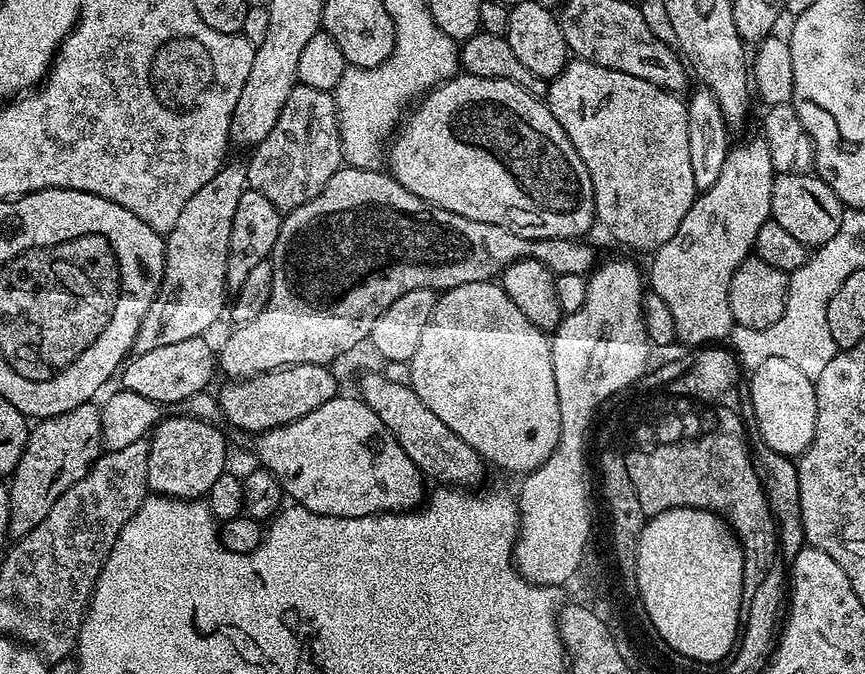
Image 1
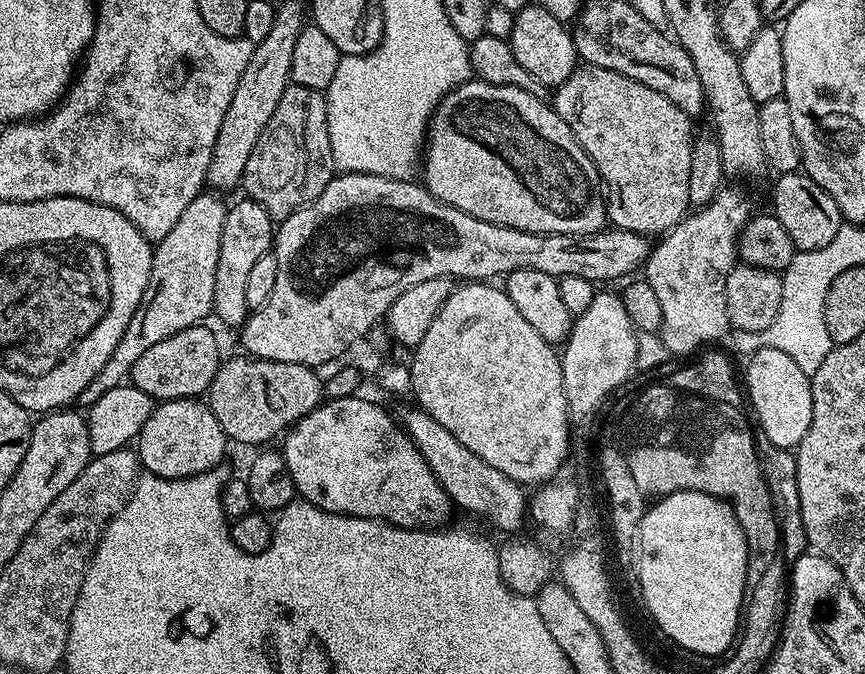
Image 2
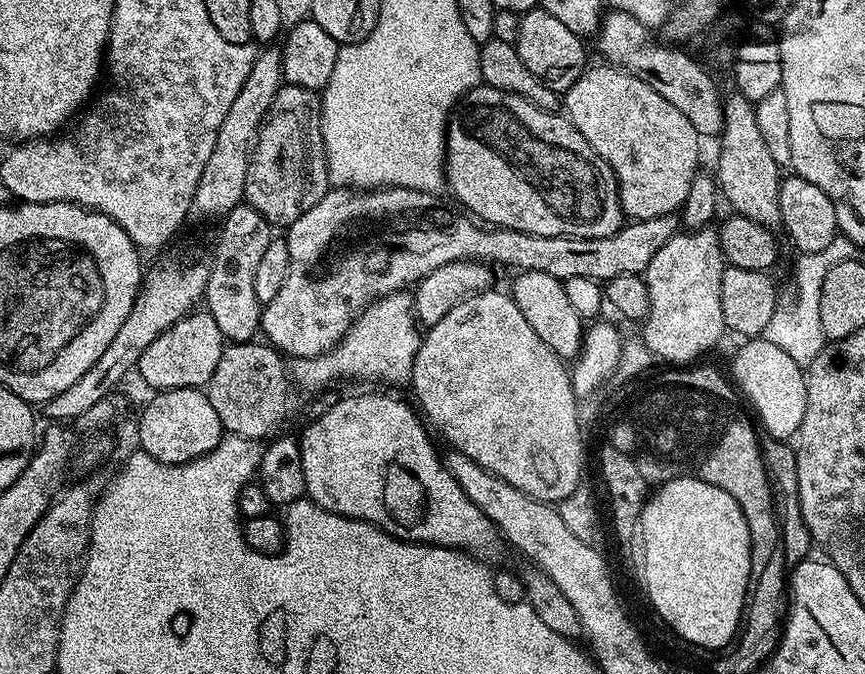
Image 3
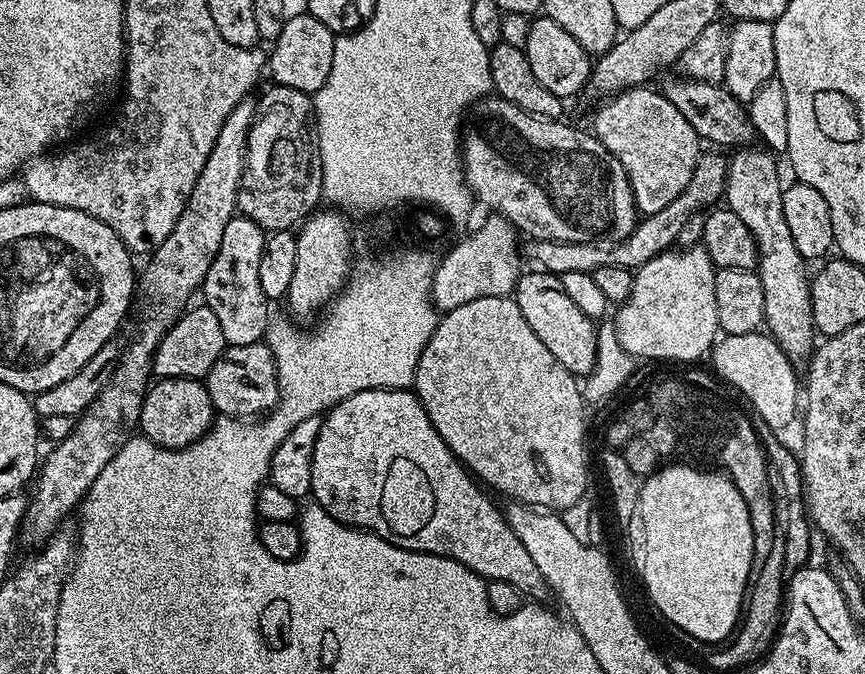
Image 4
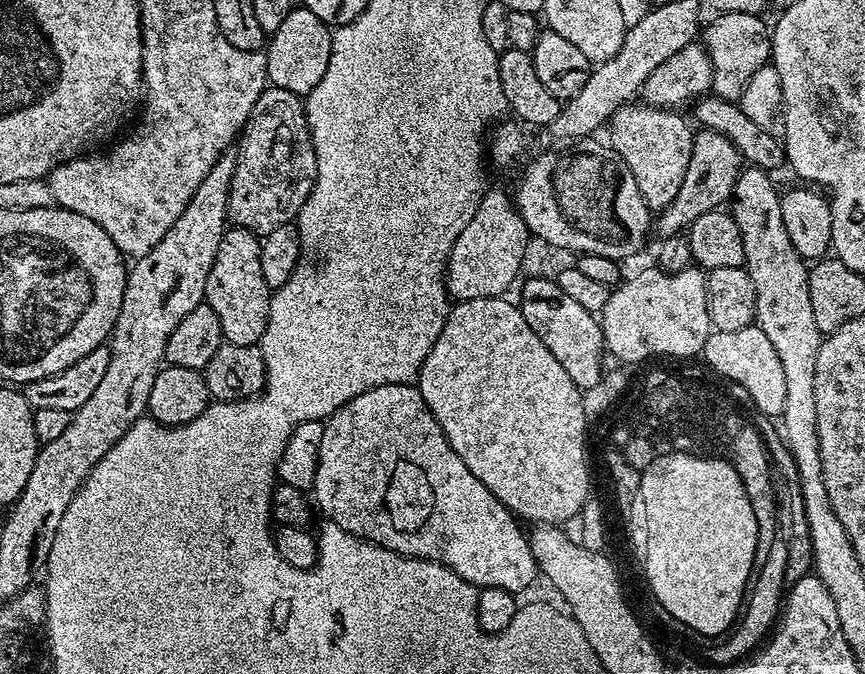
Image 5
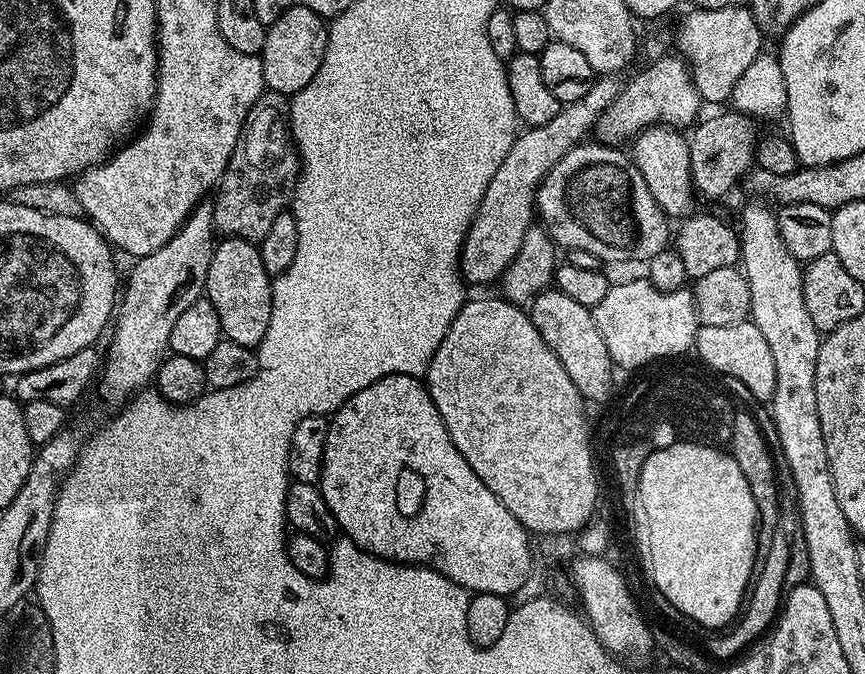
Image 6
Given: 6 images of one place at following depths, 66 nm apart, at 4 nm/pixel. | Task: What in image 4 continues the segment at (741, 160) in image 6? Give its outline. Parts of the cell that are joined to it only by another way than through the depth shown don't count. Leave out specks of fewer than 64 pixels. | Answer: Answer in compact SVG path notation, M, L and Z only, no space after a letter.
M705 151L695 157L694 163L686 176L684 192L678 194L674 198L674 202L670 202L670 206L662 206L662 210L658 210L652 216L644 216L625 240L615 241L611 246L587 244L586 242L537 240L529 243L529 248L526 248L527 255L529 252L540 263L537 265L543 271L553 272L556 276L570 274L571 272L591 273L595 268L602 268L609 264L617 264L629 270L642 267L646 262L650 262L650 258L660 256L676 244L678 230L682 230L682 225L691 216L701 215L705 210L719 205L724 200L724 183L728 177L728 160L725 157L715 156L712 152L707 152Z

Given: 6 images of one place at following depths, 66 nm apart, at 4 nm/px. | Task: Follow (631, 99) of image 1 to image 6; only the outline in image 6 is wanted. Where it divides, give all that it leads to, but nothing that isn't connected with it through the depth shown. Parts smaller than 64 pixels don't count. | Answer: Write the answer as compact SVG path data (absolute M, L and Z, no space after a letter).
M667 126L645 128L635 137L632 146L630 159L642 178L646 178L646 186L650 189L650 194L654 194L654 202L658 202L664 215L669 218L687 217L693 211L694 189L690 174L690 150L685 133Z

